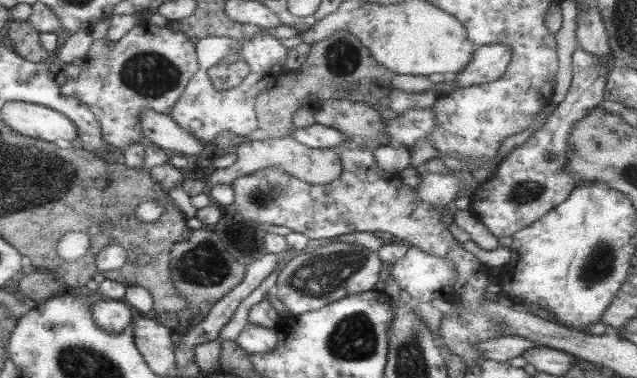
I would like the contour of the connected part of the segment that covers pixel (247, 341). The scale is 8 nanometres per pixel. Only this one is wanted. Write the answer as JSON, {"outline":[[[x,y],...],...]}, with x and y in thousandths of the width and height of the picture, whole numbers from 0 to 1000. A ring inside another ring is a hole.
{"outline":[[[386,857],[369,894],[377,926],[392,939],[399,934],[424,934],[441,897],[441,884],[432,870]]]}

